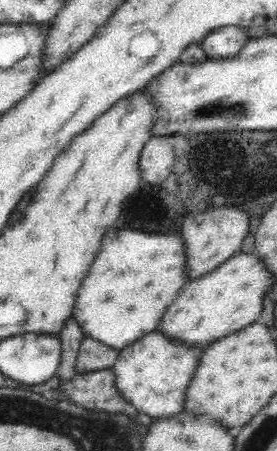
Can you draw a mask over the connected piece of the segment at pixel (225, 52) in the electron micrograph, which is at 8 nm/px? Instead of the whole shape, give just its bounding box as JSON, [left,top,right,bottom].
[200,26,249,59]

